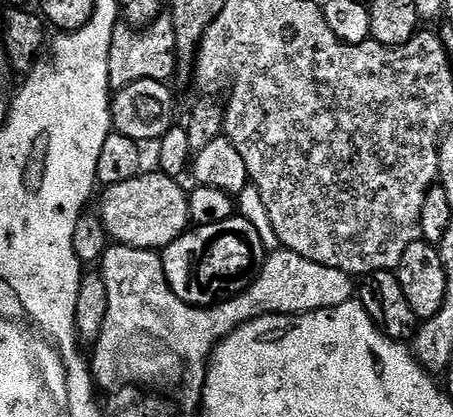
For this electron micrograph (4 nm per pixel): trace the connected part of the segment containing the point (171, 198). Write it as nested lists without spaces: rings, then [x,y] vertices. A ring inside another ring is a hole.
[[[143,171],[139,173],[136,179],[128,179],[128,183],[107,185],[101,190],[102,210],[100,210],[100,216],[111,242],[136,247],[137,249],[161,251],[168,248],[177,237],[182,236],[191,228],[192,222],[188,211],[187,190],[185,188],[182,190],[178,186],[181,184],[175,178],[169,177],[167,173],[153,172]]]

